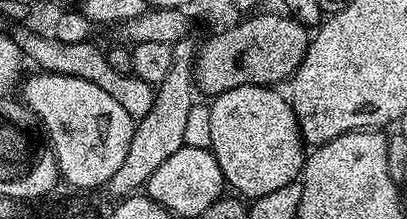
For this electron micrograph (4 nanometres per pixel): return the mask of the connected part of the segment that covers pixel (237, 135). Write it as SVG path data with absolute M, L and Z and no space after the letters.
M269 85L238 86L209 103L211 151L225 183L241 197L253 200L300 178L306 148L289 99Z

